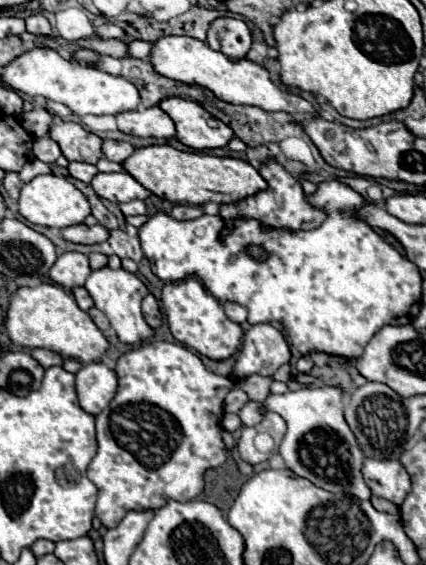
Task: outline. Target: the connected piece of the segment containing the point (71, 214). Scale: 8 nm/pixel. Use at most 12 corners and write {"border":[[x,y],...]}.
{"border":[[68,178],[22,186],[18,210],[32,224],[68,228],[90,214]]}

